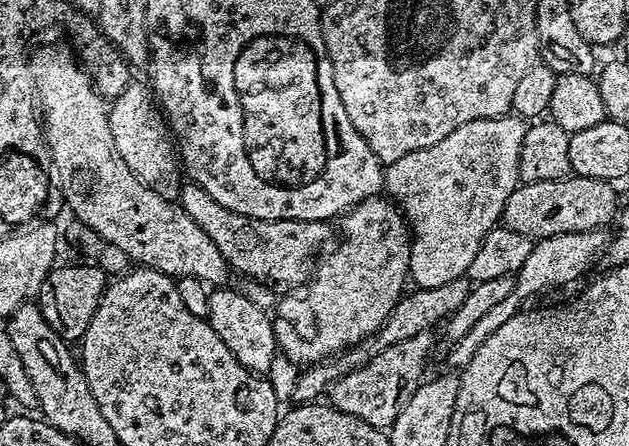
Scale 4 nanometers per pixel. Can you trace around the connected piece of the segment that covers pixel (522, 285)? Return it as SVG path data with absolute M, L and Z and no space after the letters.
M603 229L587 230L586 232L566 232L558 236L539 239L533 245L530 256L526 259L526 264L522 264L522 268L514 276L516 280L514 290L507 294L506 299L494 304L474 324L474 327L466 332L466 335L460 337L449 347L451 349L448 354L448 362L451 365L449 367L454 370L462 370L473 359L482 343L488 340L498 328L502 328L502 324L506 324L523 309L524 300L542 293L543 290L552 290L555 286L568 286L571 282L578 281L599 258L601 261L610 241L609 235L607 233L604 235L604 233Z

